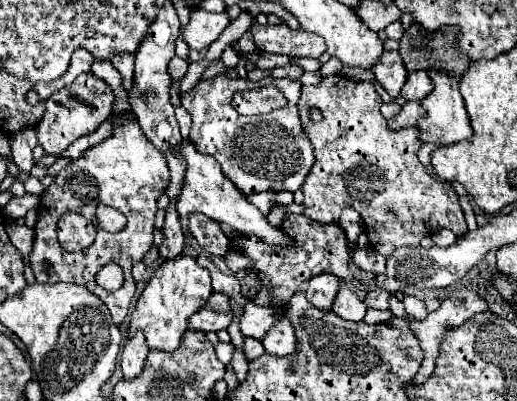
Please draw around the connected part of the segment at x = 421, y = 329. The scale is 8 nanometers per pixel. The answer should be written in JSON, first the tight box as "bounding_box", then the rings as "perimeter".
{"bounding_box":[409,288,487,385],"perimeter":[[[461,288],[461,290],[455,290],[441,304],[441,308],[431,312],[425,320],[421,320],[421,322],[417,322],[415,318],[409,320],[409,326],[411,326],[413,334],[417,334],[417,340],[421,342],[421,350],[423,350],[423,362],[414,378],[416,385],[422,385],[431,376],[431,372],[435,368],[439,342],[441,342],[441,336],[445,334],[445,330],[451,326],[461,326],[473,314],[485,312],[485,310],[487,310],[487,302],[479,294]]]}

